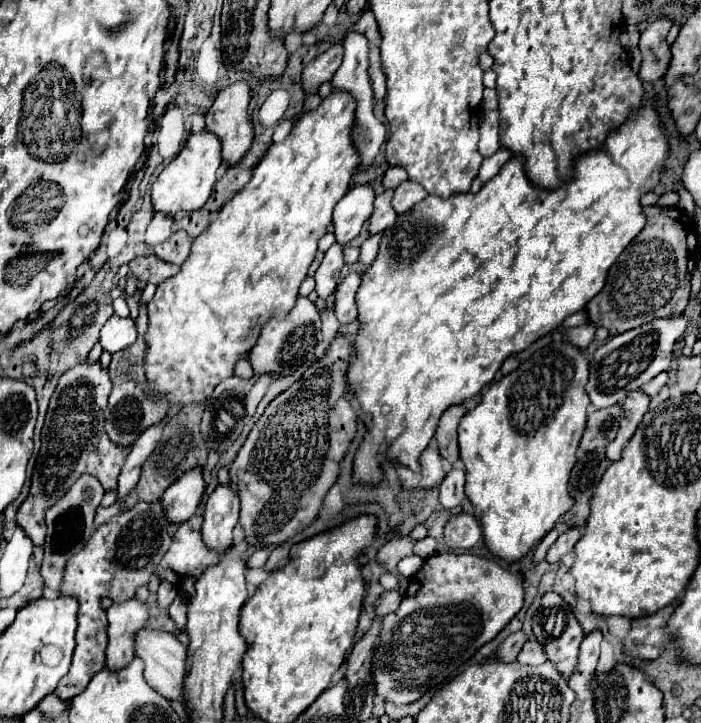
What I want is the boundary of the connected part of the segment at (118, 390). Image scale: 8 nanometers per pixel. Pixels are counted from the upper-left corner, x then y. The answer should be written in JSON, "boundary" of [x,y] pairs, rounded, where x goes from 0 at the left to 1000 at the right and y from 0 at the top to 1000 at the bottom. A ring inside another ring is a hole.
{"boundary":[[[198,429],[193,451],[195,451],[195,470],[187,479],[164,487],[158,492],[158,503],[155,503],[161,539],[158,539],[155,564],[150,573],[150,598],[158,606],[158,611],[164,611],[167,617],[175,617],[175,620],[187,620],[193,614],[193,609],[198,606],[198,600],[204,595],[210,595],[210,589],[230,584],[235,578],[235,570],[238,570],[238,553],[235,550],[215,553],[204,542],[204,534],[207,534],[207,517],[204,517],[207,467],[204,465],[210,459],[210,432],[207,429]]]}

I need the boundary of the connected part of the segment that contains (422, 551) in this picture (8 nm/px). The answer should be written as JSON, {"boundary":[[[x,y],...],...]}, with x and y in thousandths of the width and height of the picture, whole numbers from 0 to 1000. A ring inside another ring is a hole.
{"boundary":[[[598,747],[589,755],[589,766],[601,769],[601,772],[609,772],[609,769],[615,769],[621,763],[621,755],[623,755],[621,747]]]}

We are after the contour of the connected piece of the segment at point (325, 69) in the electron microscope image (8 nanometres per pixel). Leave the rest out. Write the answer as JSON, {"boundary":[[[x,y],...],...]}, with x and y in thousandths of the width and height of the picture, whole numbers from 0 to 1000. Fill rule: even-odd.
{"boundary":[[[478,61],[472,64],[464,75],[458,75],[455,80],[449,80],[447,86],[441,86],[432,97],[432,108],[429,108],[429,119],[435,130],[452,130],[455,119],[461,113],[469,113],[478,102],[478,97],[484,97],[484,86],[489,86],[489,64]]]}

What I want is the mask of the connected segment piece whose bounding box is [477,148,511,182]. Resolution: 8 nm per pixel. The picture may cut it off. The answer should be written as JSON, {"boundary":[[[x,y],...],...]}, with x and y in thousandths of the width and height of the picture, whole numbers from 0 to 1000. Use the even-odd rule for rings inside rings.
{"boundary":[[[709,207],[709,213],[703,213],[700,219],[695,219],[695,221],[689,221],[689,227],[686,227],[686,232],[683,232],[683,249],[686,252],[698,252],[703,243],[709,243],[712,241],[712,235],[715,235],[715,230],[720,227],[720,224],[726,224],[726,219],[729,219],[729,210],[726,207]]]}

